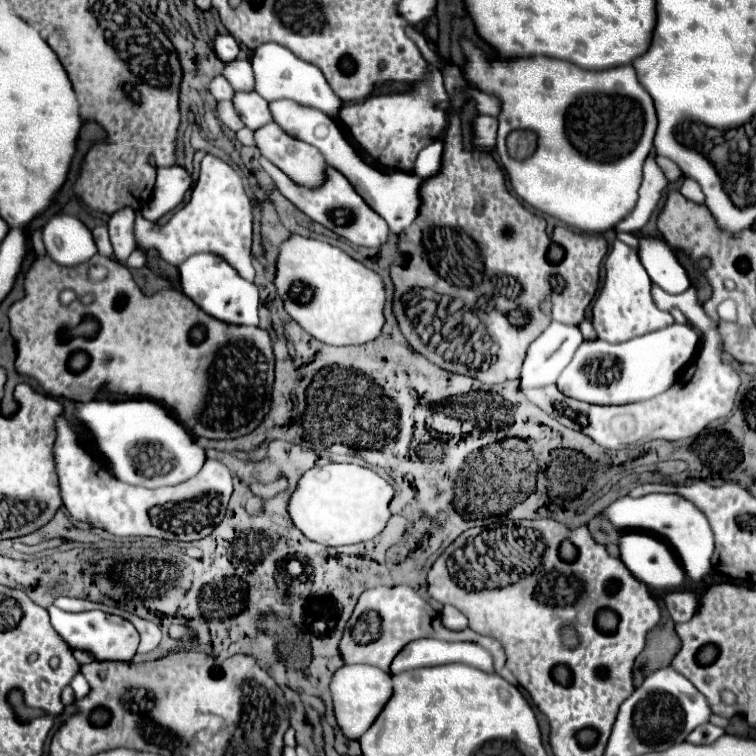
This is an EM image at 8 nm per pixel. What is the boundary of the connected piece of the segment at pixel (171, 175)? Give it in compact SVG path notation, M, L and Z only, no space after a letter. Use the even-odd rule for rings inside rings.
M182 166L160 168L152 198L148 200L148 204L144 204L142 216L150 222L158 222L164 214L174 210L184 200L184 194L190 186L192 178Z

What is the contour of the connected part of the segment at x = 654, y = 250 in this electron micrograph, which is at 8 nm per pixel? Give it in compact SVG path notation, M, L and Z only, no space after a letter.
M641 236L639 242L640 260L654 284L658 284L668 294L682 294L690 288L687 271L666 241Z

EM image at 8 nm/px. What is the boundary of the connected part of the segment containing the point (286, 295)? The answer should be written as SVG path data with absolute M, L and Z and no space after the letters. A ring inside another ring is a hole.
M294 234L288 242L282 244L280 254L278 254L278 274L274 280L286 312L316 340L330 344L330 346L358 346L376 340L382 334L382 328L386 324L384 318L384 302L386 302L386 292L384 292L384 280L380 274L374 270L366 268L362 262L350 258L346 252L340 248L322 242L322 240L312 240Z

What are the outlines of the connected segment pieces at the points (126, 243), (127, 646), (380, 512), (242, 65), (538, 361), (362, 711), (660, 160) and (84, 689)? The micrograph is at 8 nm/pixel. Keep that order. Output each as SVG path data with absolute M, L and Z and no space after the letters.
M124 208L116 214L112 214L112 218L108 222L110 242L114 246L114 258L120 258L120 262L126 260L132 250L136 250L134 218L136 218L136 212L132 208Z
M50 606L48 612L50 612L50 620L52 620L54 630L64 638L64 642L70 648L86 650L86 652L94 654L98 660L130 662L134 658L138 642L140 642L140 636L138 636L138 630L126 618L112 616L112 614L102 612L102 610L70 614L70 612L64 612L64 610L56 608L56 606Z
M328 464L300 478L288 512L306 538L324 546L344 546L376 538L392 516L388 510L392 498L394 488L370 468L358 464Z
M248 60L228 62L224 68L224 76L232 84L236 92L252 92L254 90L254 72Z
M552 322L528 348L522 366L522 388L556 384L560 372L570 364L576 348L584 342L578 328Z
M364 664L344 666L334 674L330 690L332 690L332 698L334 698L334 712L336 712L338 726L342 728L346 738L358 740L374 724L374 720L378 718L378 714L390 700L392 674L384 672L376 666L364 666Z
M656 156L656 164L660 166L660 170L664 172L664 176L666 176L670 182L674 182L674 180L678 180L678 178L682 176L680 168L678 168L672 160L668 160L668 158L664 158L664 156Z
M78 674L78 676L70 682L70 686L74 688L74 696L76 696L76 698L84 698L84 696L90 692L90 686L88 686L88 682L86 682L86 678L84 678L82 674Z

